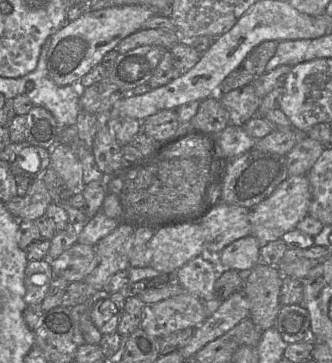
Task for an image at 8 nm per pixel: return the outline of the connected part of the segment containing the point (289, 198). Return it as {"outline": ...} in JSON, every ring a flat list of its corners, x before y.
{"outline":[[307,175,293,176,288,177,270,196,250,209,251,234,258,239,261,247,296,229,298,223,308,215,311,198,311,187]]}

